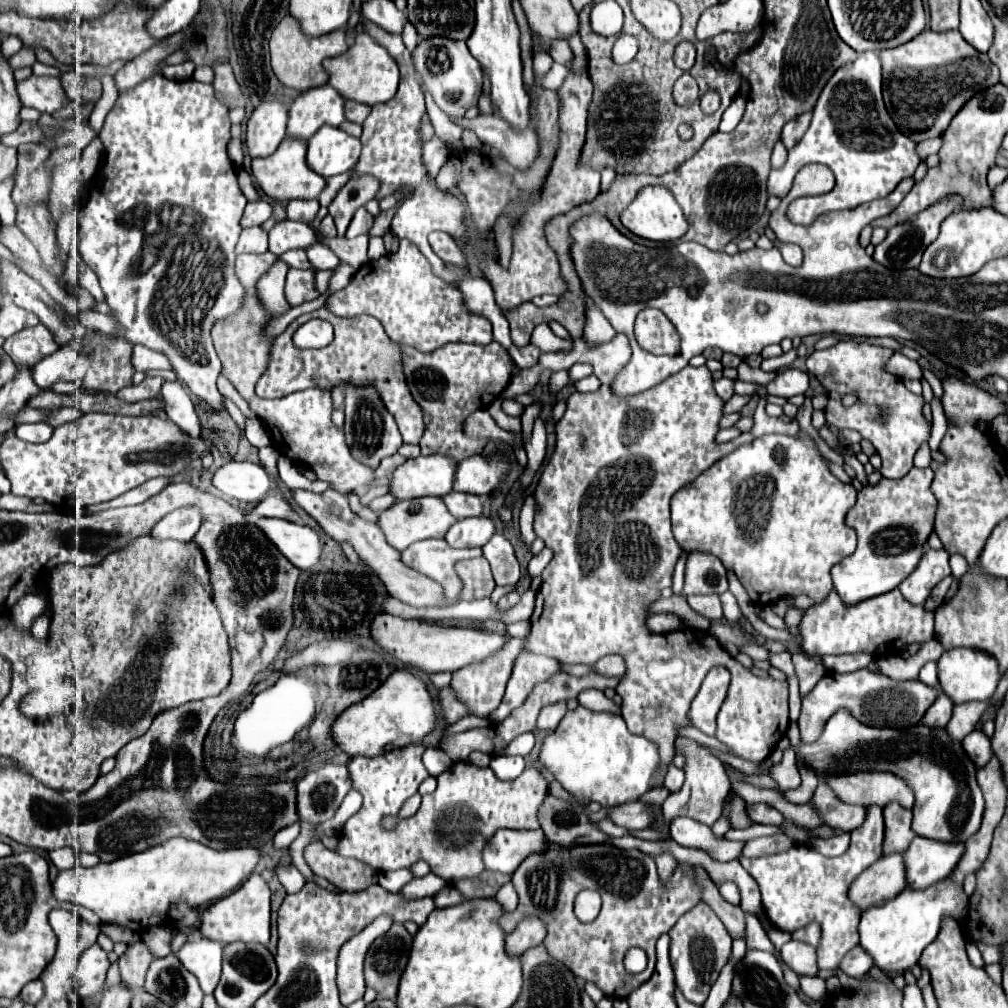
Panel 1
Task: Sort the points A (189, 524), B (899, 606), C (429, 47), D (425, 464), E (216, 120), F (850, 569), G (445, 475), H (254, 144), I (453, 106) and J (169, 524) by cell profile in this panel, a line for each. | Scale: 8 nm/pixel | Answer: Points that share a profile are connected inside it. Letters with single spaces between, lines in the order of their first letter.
A J
B
C I
D G
E
F
H

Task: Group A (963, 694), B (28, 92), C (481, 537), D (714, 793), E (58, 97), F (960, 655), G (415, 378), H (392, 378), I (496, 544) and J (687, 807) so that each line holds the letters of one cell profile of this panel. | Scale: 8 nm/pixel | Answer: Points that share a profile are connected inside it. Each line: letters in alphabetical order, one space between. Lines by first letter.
A F
B E
C
D J
G
H
I

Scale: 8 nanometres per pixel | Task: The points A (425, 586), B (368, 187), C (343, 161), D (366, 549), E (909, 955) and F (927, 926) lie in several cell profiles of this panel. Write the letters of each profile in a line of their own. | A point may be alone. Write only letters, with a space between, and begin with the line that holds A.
A D
B
C
E F

